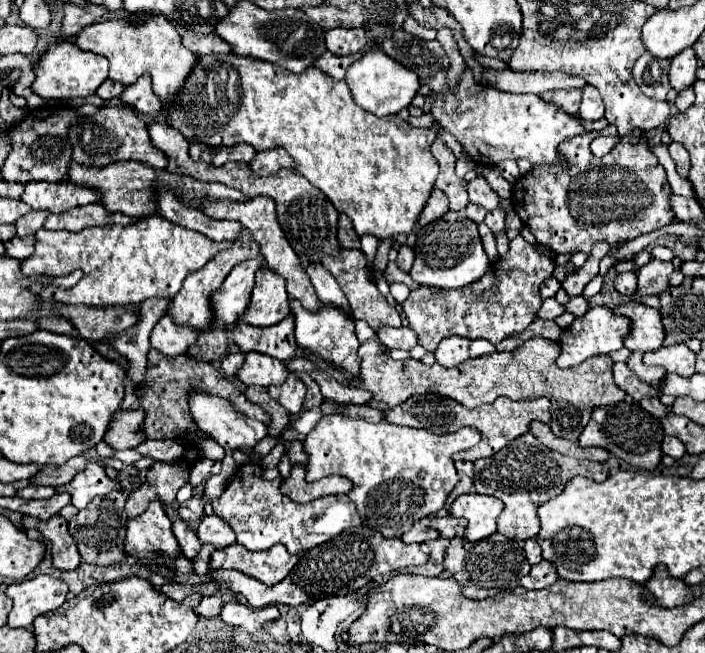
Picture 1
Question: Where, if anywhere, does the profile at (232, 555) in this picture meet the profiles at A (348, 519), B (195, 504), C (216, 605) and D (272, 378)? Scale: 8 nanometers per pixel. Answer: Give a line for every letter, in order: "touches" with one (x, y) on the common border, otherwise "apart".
A: touches (268, 548)
B: apart
C: apart
D: apart

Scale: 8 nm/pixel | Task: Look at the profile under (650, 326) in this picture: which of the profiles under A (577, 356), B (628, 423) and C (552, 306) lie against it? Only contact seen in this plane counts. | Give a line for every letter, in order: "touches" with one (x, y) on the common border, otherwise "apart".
A: touches (627, 318)
B: apart
C: apart

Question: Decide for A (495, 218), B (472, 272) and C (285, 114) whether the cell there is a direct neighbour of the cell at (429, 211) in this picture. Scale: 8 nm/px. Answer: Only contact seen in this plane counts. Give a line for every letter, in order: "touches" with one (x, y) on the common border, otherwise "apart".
A: apart
B: touches (434, 221)
C: touches (423, 207)

